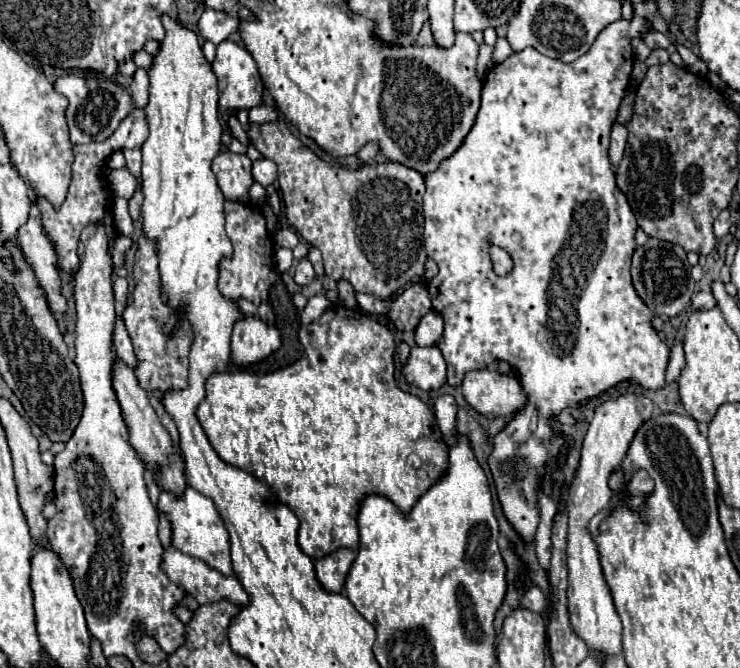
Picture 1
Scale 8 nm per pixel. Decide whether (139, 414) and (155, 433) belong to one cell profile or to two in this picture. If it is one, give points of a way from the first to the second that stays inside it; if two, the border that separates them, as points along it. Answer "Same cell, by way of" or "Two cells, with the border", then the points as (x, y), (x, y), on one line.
Same cell, by way of (143, 423), (154, 426)

